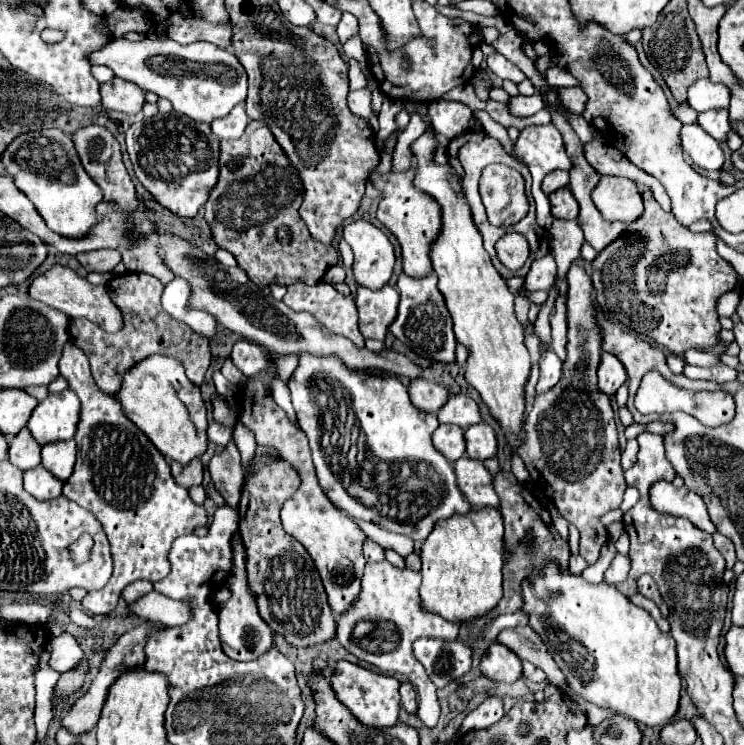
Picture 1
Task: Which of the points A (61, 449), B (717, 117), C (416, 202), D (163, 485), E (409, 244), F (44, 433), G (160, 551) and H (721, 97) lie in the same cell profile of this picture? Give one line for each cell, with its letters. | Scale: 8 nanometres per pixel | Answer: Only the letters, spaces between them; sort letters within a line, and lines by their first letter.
A
B
C E
D G
F
H

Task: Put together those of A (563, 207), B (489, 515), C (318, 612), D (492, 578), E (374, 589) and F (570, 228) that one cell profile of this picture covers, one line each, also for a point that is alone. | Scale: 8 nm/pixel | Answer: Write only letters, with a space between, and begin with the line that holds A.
A
B D
C
E
F

